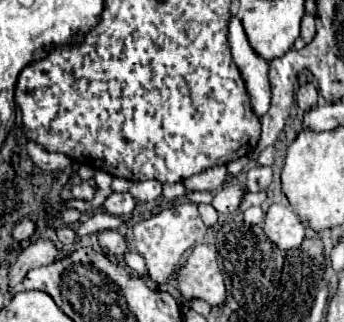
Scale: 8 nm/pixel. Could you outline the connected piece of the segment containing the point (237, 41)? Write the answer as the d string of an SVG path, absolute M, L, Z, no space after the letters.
M230 17L228 23L228 45L232 57L246 81L246 89L252 99L252 109L258 117L268 113L270 107L270 83L268 83L268 61L258 57L246 39L242 23L238 17Z

